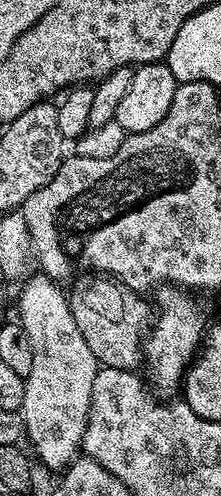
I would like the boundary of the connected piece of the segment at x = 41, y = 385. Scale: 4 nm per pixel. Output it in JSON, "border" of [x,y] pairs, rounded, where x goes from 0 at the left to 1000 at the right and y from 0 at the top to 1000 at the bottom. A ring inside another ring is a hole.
{"border":[[[136,556],[109,569],[118,575],[100,579],[95,593],[77,599],[77,623],[95,629],[86,651],[104,667],[122,667],[122,683],[140,683],[140,748],[109,760],[113,786],[86,839],[104,851],[109,879],[122,889],[131,881],[172,925],[222,946],[290,950],[371,911],[367,887],[403,851],[412,780],[430,772],[448,738],[430,716],[412,716],[412,700],[394,700],[394,683],[376,683],[357,659],[339,659],[299,585],[213,556],[163,556]]]}

